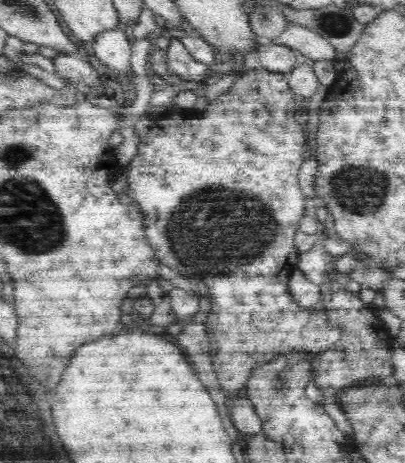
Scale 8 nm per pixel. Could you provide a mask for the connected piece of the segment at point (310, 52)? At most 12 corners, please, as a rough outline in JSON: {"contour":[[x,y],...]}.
{"contour":[[288,25],[272,42],[308,62],[340,57],[331,43],[301,25]]}

